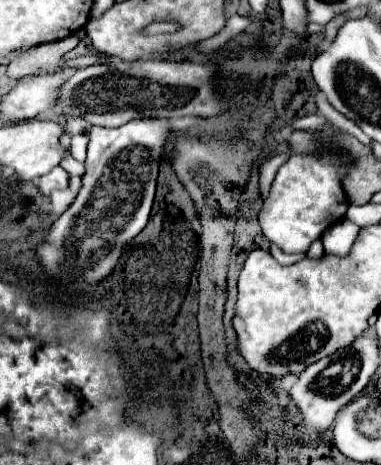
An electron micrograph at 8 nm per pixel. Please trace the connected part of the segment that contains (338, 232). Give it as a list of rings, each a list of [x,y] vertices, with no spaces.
[[[342,219],[338,221],[336,225],[332,225],[324,237],[322,237],[322,243],[324,243],[324,251],[328,255],[338,255],[338,257],[346,257],[352,249],[352,243],[354,239],[358,237],[360,233],[360,227]]]

